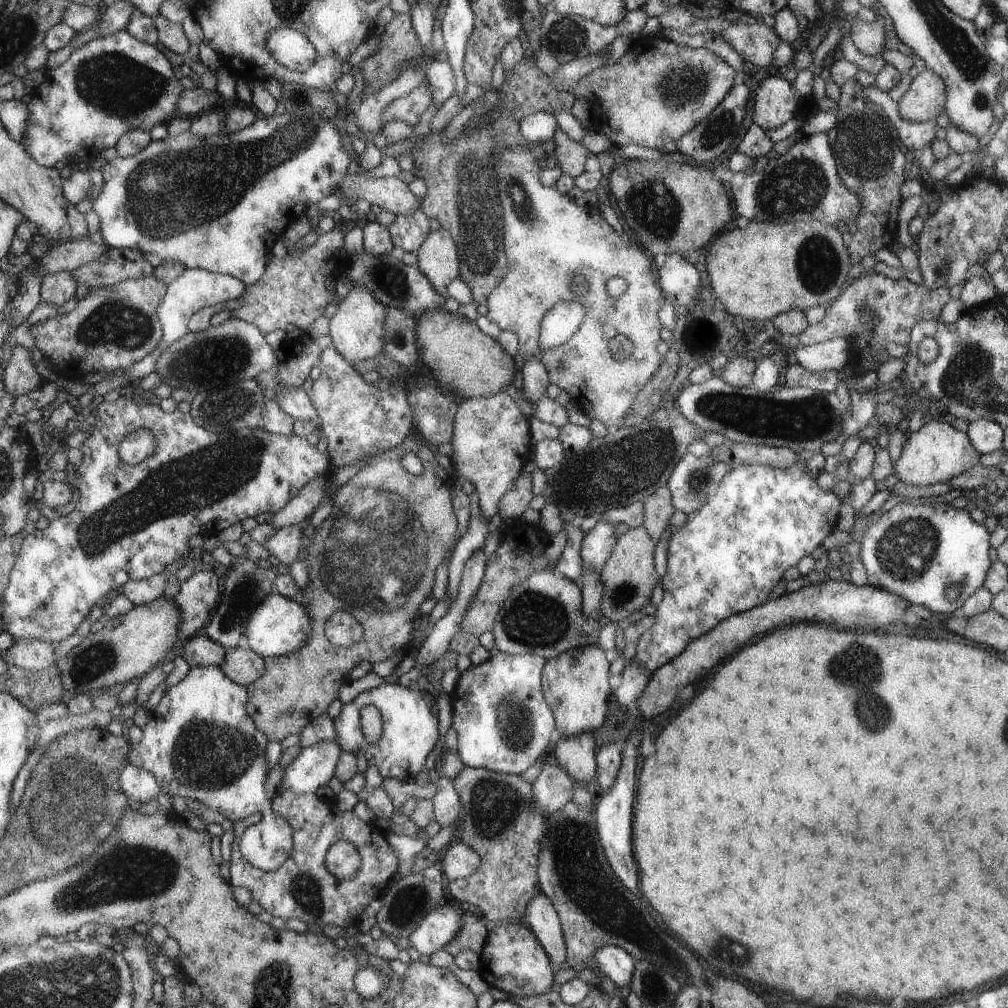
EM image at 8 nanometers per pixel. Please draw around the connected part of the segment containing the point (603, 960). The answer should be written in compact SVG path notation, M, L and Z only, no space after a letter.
M600 945L594 950L593 960L599 971L618 988L630 982L635 961L625 950L614 945Z

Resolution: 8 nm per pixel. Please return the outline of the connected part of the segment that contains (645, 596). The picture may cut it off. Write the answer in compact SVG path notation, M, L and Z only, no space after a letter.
M641 525L639 527L629 527L625 534L621 534L616 539L611 555L598 573L600 586L602 587L601 616L611 621L622 620L625 619L625 616L639 611L641 606L649 602L651 591L659 582L653 565L655 546L656 543L651 540L650 535Z

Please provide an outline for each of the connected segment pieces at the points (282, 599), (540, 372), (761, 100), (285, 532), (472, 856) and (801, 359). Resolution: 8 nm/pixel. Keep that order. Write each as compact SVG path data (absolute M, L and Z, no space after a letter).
M273 592L246 623L243 632L243 635L246 635L244 647L262 655L265 659L289 656L306 645L311 633L313 633L313 619L310 618L309 611L297 602L297 598L291 599Z
M538 348L527 357L524 361L523 366L521 366L521 382L523 383L523 390L525 391L522 395L524 396L527 402L530 402L531 405L538 402L540 394L547 389L548 386L548 375L545 371L545 368L541 364L540 354L541 348Z
M770 75L757 86L753 94L753 125L763 131L778 128L796 117L797 106L792 86Z
M304 524L284 527L269 538L263 546L270 556L275 557L283 565L289 565L299 558L303 528Z
M455 838L447 845L443 858L443 872L447 883L475 875L480 859L465 842Z
M832 339L793 350L795 360L807 371L845 372L850 360L849 348L842 339Z

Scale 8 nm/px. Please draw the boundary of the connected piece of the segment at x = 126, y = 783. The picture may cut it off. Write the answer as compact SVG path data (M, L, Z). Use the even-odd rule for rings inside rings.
M130 763L123 770L119 781L121 786L123 786L124 794L141 803L157 799L157 796L160 797L164 794L153 774Z

